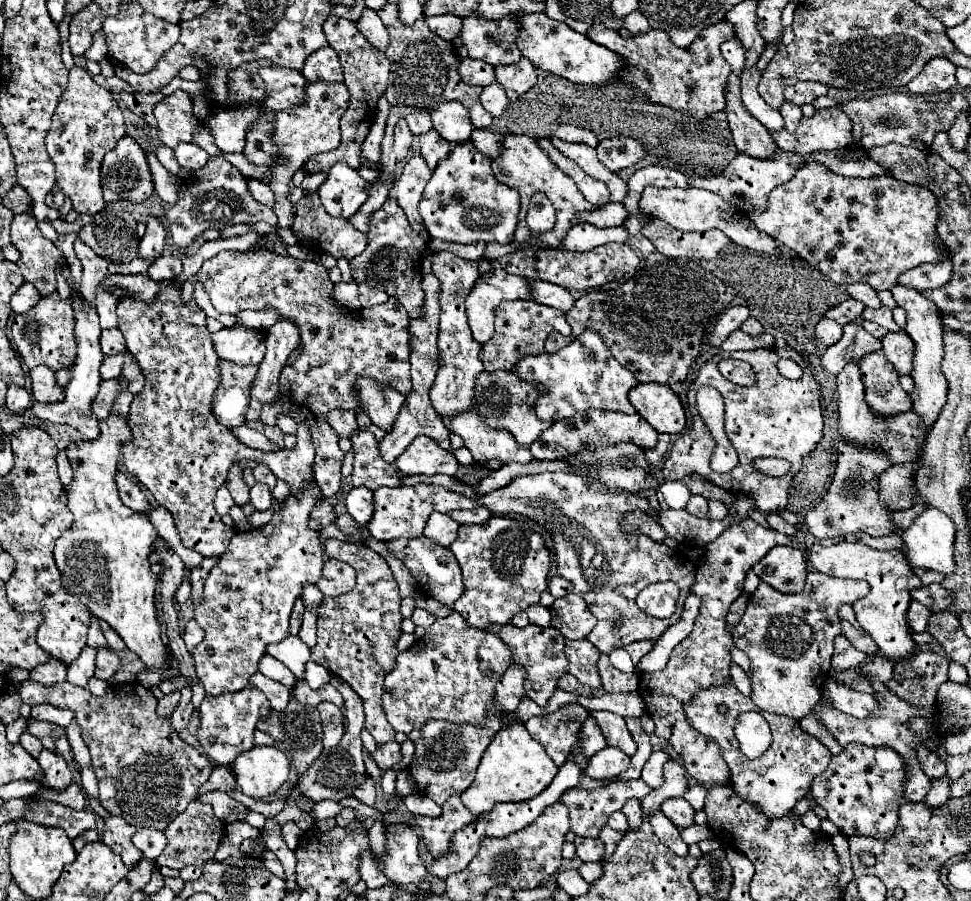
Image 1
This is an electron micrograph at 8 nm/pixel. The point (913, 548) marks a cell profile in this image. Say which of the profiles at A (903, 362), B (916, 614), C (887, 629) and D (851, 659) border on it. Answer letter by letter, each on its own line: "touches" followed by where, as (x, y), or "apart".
A: apart
B: apart
C: touches (907, 561)
D: apart

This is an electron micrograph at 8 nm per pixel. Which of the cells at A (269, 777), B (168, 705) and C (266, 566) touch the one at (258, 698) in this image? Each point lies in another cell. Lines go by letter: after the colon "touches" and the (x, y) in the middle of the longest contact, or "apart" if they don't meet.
A: touches (238, 754)
B: apart
C: touches (227, 691)

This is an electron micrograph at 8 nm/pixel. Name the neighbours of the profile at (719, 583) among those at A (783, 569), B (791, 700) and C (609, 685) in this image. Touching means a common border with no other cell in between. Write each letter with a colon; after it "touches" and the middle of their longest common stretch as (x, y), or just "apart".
A: touches (770, 550)
B: touches (732, 636)
C: touches (638, 682)

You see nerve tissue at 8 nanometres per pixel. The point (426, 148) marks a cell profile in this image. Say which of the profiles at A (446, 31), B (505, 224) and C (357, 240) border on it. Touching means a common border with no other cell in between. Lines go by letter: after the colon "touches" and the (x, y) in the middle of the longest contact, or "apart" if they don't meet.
A: apart
B: touches (441, 161)
C: apart

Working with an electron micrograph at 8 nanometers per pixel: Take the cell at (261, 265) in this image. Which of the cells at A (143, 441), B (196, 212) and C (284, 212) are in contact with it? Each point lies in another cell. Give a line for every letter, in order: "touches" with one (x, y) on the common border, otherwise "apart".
A: touches (312, 446)
B: apart
C: apart

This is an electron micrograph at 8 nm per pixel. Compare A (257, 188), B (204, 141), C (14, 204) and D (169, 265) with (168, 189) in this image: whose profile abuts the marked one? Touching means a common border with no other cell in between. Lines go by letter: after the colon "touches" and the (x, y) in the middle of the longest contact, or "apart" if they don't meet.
A: apart
B: apart
C: apart
D: apart

